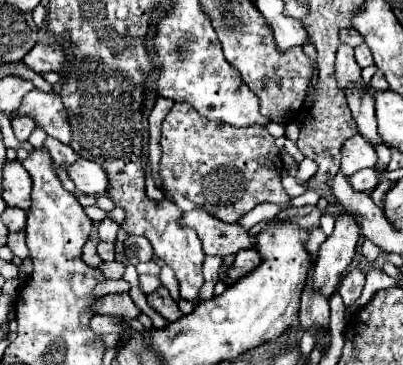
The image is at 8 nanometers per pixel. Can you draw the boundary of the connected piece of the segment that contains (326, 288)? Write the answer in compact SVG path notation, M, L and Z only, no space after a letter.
M341 212L335 218L333 234L321 244L313 266L313 286L325 298L329 298L337 290L343 272L353 262L359 238L361 228L357 218L349 212Z

